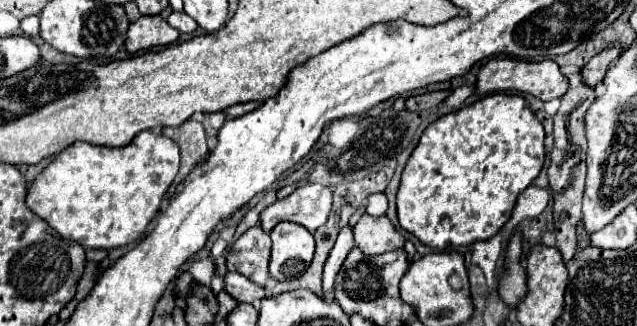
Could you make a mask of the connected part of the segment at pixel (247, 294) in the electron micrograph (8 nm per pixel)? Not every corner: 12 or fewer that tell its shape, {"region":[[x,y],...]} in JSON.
{"region":[[236,271],[224,275],[224,291],[242,303],[266,295]]}

